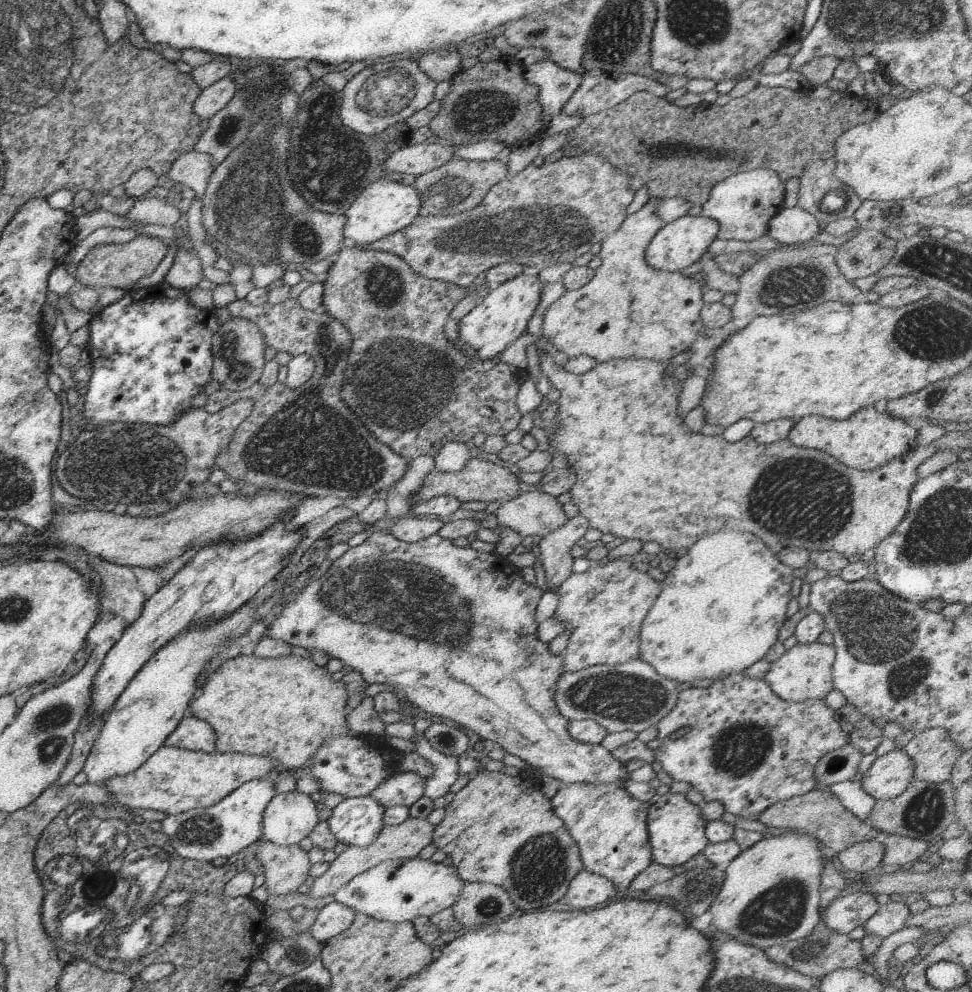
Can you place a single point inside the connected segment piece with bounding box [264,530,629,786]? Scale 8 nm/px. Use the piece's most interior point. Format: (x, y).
(454, 629)

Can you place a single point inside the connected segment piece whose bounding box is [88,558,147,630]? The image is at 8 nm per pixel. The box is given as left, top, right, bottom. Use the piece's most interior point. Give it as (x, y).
(128, 599)

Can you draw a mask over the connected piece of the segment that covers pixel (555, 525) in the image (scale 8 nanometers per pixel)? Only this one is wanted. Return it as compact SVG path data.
M528 490L503 503L495 515L500 526L508 526L523 537L530 535L544 538L568 522L558 498L538 490Z

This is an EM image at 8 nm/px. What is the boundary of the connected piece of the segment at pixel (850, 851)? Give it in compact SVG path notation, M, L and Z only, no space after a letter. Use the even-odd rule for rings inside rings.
M872 839L853 844L846 850L839 852L838 860L842 862L845 870L854 870L854 872L868 875L880 866L884 851L883 839Z

